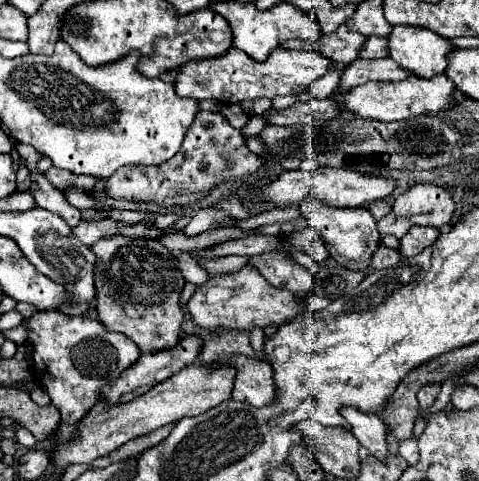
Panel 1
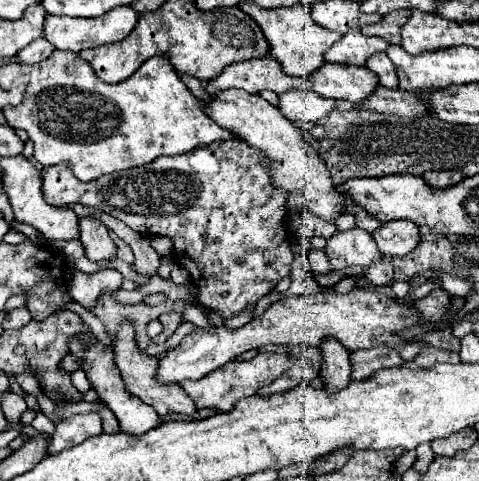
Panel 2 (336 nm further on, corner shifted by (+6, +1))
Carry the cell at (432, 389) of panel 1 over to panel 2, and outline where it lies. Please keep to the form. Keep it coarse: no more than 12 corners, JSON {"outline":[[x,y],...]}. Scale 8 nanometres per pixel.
{"outline":[[388,346],[352,352],[352,380],[404,366]]}

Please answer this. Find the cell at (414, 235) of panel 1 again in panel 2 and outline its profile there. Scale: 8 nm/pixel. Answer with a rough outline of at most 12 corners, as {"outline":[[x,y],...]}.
{"outline":[[392,220],[372,232],[384,256],[406,256],[420,226]]}

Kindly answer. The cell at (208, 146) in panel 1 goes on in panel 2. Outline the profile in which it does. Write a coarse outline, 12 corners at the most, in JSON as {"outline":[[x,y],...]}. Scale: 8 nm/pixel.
{"outline":[[240,138],[92,182],[84,204],[172,238],[226,318],[292,268],[286,194]]}

